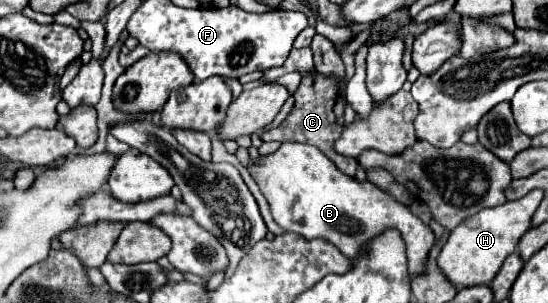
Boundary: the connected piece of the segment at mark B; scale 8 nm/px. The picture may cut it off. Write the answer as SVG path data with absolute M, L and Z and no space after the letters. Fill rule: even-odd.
M283 143L273 155L251 161L251 173L271 205L273 219L285 231L295 231L307 239L327 239L339 247L343 255L355 259L365 249L365 243L387 229L397 229L409 251L409 277L427 271L427 257L435 243L431 227L415 217L407 205L395 201L373 183L357 183L355 179L345 177L317 147Z

